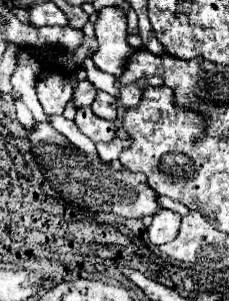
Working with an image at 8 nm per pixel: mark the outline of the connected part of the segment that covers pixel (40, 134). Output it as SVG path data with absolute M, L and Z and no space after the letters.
M38 124L28 136L32 142L32 154L44 168L44 178L56 188L56 192L70 204L88 208L94 212L112 212L126 218L152 216L160 210L158 194L148 188L144 174L132 174L128 170L114 170L100 158L88 158L66 136L56 132L50 124Z

